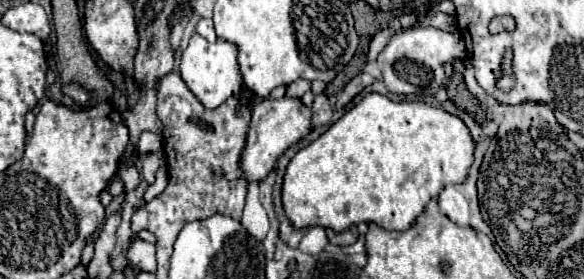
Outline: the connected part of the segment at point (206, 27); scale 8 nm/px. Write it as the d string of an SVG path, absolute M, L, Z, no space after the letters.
M201 19L201 21L197 23L197 33L199 33L201 37L205 37L207 41L215 41L215 39L217 39L217 35L215 35L215 31L213 31L213 21L211 21L211 19Z

